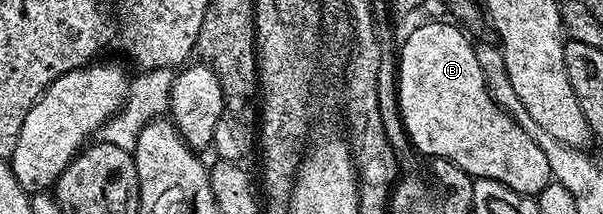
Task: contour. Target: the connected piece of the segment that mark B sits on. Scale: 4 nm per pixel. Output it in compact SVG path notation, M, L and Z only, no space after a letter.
M444 19L422 23L402 42L401 48L399 44L397 62L397 105L401 107L401 117L414 149L428 158L449 160L468 176L503 182L503 186L519 194L536 198L551 182L547 154L543 154L531 134L527 134L527 130L523 130L523 126L519 126L512 115L491 98L474 41L469 41L457 29L460 27L456 23Z

